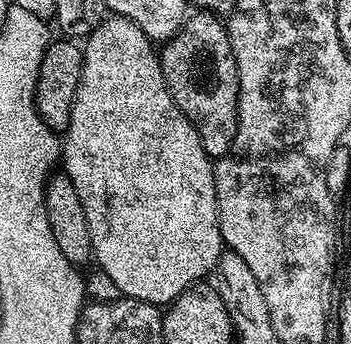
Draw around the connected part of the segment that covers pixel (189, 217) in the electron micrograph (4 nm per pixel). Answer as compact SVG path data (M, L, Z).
M109 16L104 19L89 38L83 39L82 49L84 63L82 64L81 80L74 96L72 111L69 116L69 126L62 134L62 170L74 184L74 192L78 192L78 200L82 204L82 212L86 212L86 224L92 241L92 258L101 266L103 277L114 280L118 284L121 295L125 298L137 298L143 302L153 302L163 307L171 304L183 290L193 289L199 278L213 273L226 247L224 237L218 224L218 208L214 192L214 162L202 148L202 140L196 126L174 104L170 92L166 88L164 73L160 67L160 56L152 39L125 18Z

